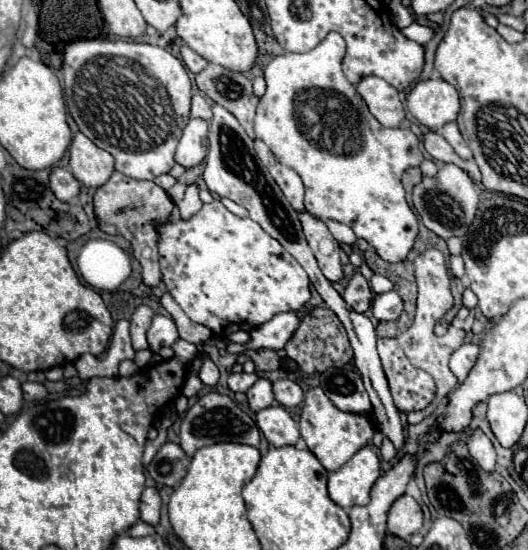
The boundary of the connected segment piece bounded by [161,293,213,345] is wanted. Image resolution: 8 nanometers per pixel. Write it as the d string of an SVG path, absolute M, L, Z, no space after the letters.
M163 295L161 297L161 305L167 309L167 313L173 317L173 321L175 321L175 325L177 325L177 329L179 329L179 337L181 339L185 339L185 341L189 341L189 343L195 343L195 345L199 345L199 343L203 343L203 341L209 341L211 339L211 330L204 325L197 325L197 323L193 323L185 313L183 313L183 309L171 299L171 295Z

